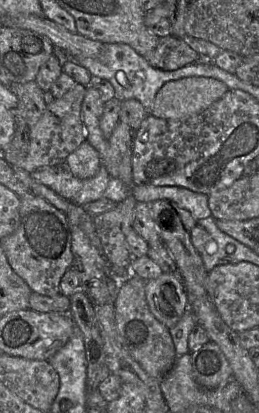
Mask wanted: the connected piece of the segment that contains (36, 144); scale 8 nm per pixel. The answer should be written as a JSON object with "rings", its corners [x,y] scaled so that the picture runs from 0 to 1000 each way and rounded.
{"rings":[[[293,201],[236,237],[178,257],[174,271],[116,310],[108,368],[89,409],[112,419],[181,404],[239,404],[259,378],[332,341],[328,305],[317,293],[313,262],[332,211]]]}

